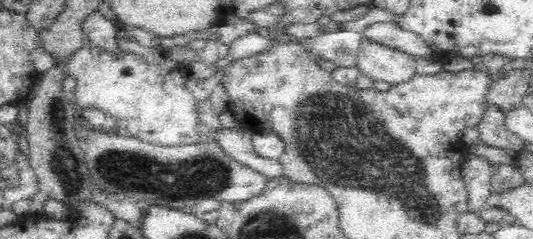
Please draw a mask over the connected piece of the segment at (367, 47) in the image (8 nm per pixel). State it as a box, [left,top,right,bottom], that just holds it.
[355,37,417,86]

